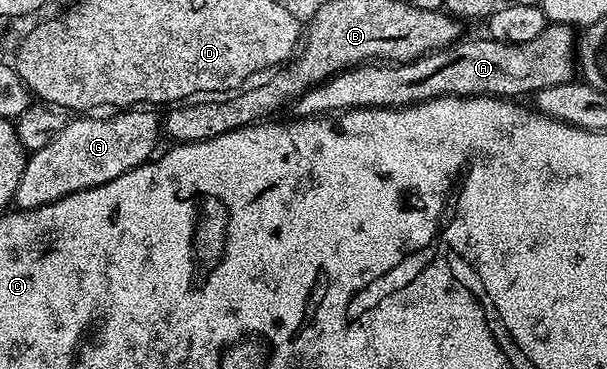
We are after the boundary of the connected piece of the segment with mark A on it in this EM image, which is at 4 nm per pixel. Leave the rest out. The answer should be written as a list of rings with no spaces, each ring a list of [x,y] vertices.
[[[548,24],[540,36],[527,40],[525,44],[508,44],[489,36],[470,38],[453,42],[443,50],[433,50],[423,58],[401,64],[363,64],[352,66],[348,70],[341,70],[333,74],[326,81],[303,94],[293,103],[294,114],[299,118],[317,118],[330,116],[335,112],[359,110],[369,106],[416,106],[420,102],[427,102],[433,98],[472,98],[485,96],[487,98],[517,99],[517,94],[533,96],[538,91],[548,88],[552,84],[564,84],[571,81],[576,74],[576,34],[569,26]]]

